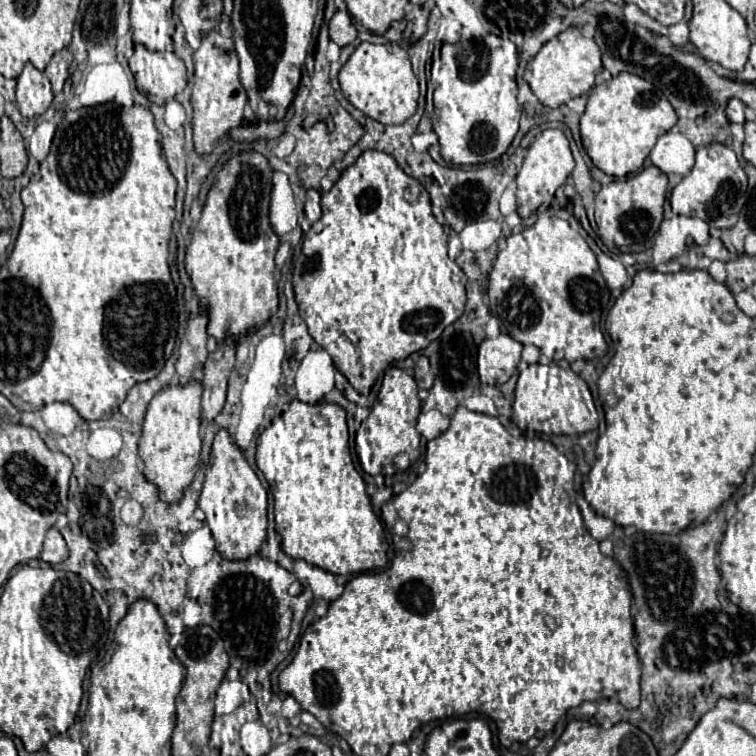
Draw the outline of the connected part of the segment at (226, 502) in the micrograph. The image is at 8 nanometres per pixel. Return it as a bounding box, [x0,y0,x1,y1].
[199,430,267,560]

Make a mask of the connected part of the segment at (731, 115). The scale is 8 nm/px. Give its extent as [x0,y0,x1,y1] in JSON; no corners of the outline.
[725,98,745,124]

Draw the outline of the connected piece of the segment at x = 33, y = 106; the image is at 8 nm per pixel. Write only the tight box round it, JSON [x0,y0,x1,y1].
[17,64,53,118]

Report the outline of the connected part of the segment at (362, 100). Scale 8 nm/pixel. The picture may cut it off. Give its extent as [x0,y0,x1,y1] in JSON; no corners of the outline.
[339,42,419,124]

